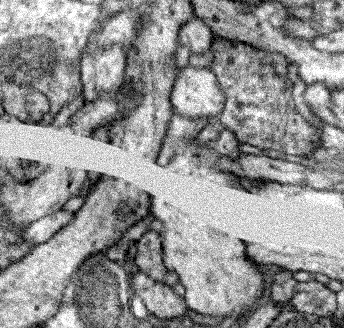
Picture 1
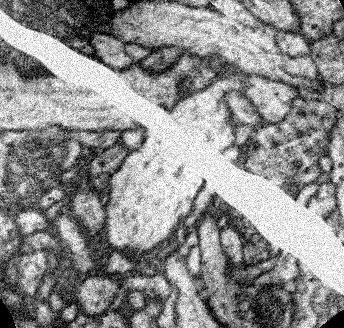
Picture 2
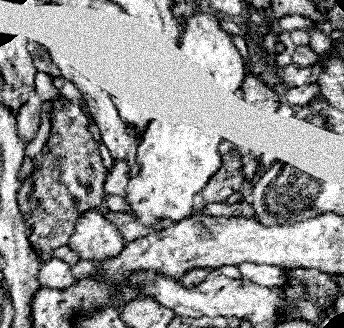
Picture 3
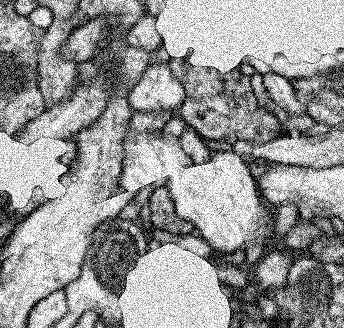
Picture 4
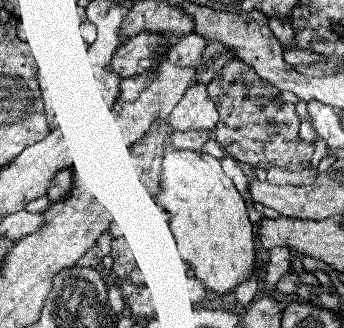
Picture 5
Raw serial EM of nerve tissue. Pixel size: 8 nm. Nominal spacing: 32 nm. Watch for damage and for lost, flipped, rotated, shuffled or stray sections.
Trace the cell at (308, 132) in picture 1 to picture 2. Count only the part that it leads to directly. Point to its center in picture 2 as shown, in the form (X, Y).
(282, 155)

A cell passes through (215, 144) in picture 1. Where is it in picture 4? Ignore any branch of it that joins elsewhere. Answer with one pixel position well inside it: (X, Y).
(194, 146)

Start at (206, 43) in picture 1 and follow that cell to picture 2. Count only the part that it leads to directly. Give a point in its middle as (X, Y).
(295, 46)

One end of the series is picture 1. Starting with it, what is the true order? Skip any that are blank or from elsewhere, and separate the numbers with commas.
1, 3, 4, 5, 2

